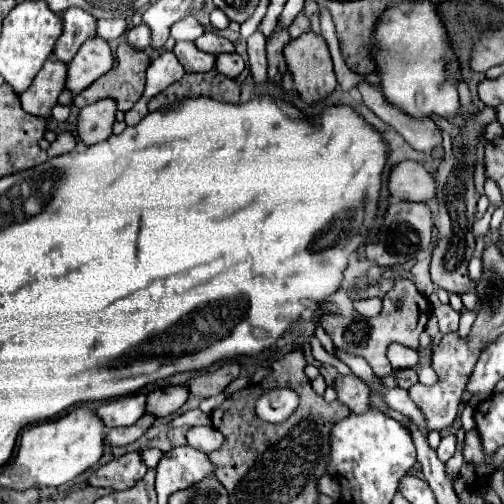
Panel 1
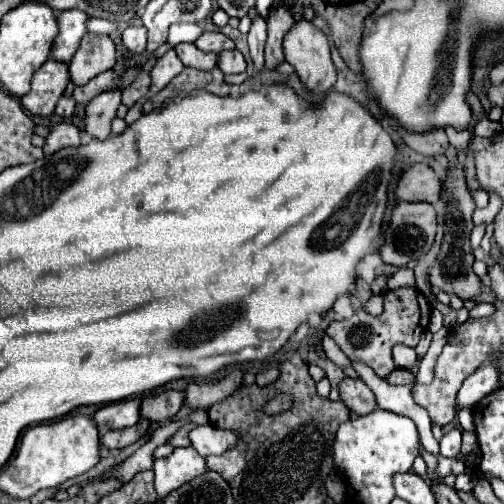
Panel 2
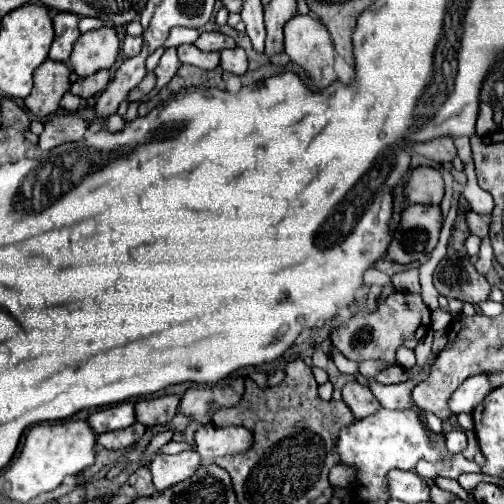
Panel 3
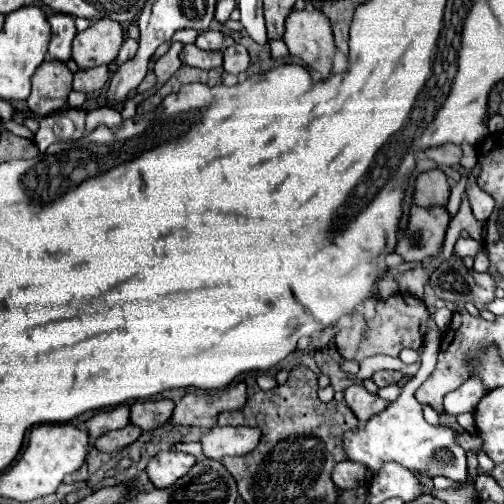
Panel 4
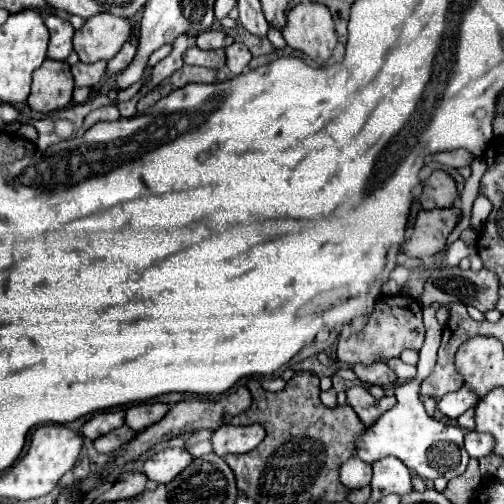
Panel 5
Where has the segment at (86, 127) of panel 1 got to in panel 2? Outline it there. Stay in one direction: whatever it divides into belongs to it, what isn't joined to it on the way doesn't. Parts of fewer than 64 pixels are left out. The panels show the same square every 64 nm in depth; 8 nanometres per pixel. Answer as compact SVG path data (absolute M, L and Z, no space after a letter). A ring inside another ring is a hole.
M110 90L90 100L84 116L84 132L96 140L106 140L110 136L110 124L116 118L120 106L120 90Z

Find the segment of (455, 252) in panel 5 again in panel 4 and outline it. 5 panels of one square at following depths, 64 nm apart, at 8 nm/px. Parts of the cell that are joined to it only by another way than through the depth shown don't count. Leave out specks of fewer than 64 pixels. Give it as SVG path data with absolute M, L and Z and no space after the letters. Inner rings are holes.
M458 238L456 242L456 252L458 256L476 256L476 252L480 250L480 242L476 242L474 238Z

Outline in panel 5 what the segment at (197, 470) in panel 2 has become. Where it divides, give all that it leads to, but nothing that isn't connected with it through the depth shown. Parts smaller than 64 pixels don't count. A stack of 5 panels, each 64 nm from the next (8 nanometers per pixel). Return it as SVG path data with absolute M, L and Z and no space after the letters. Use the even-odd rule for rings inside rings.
M166 448L166 450L150 456L144 462L144 474L148 476L148 480L154 480L156 484L168 484L192 460L194 460L192 454L188 454L184 448Z

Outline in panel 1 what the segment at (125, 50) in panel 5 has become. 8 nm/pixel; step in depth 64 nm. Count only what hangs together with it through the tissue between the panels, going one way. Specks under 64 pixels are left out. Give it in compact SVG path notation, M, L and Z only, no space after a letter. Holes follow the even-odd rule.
M140 24L140 26L134 26L126 32L126 42L128 44L134 44L134 48L148 48L148 38L150 38L150 28L146 24Z

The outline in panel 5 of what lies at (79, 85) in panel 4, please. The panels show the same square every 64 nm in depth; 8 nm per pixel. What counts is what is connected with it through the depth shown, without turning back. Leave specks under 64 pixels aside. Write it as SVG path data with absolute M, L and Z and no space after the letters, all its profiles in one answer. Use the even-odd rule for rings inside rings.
M96 62L96 64L76 64L72 66L72 76L76 82L76 88L96 88L106 72L106 62Z

